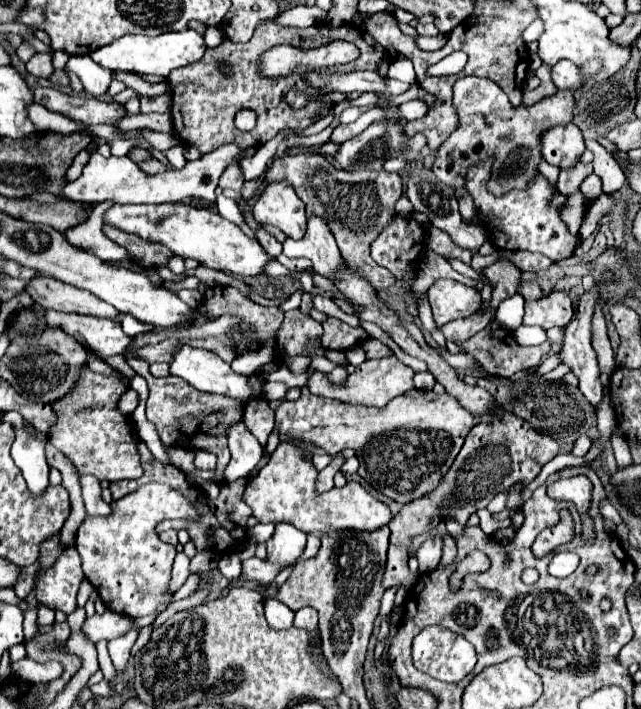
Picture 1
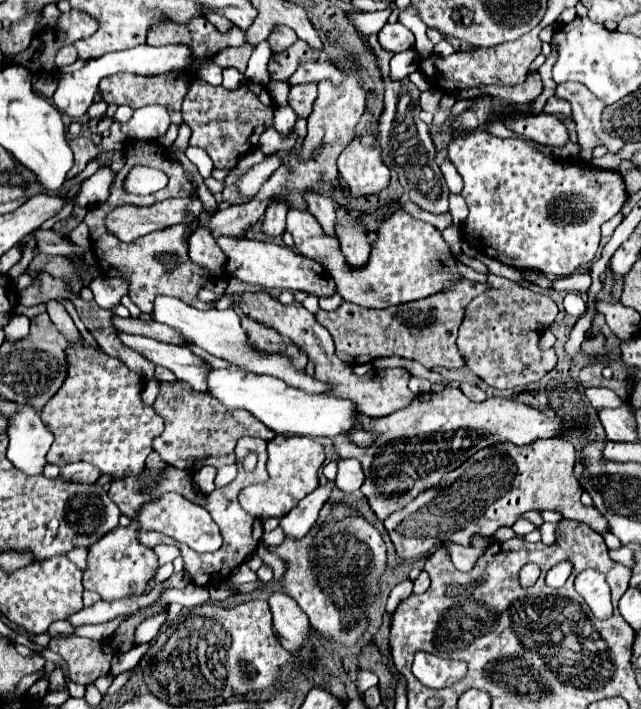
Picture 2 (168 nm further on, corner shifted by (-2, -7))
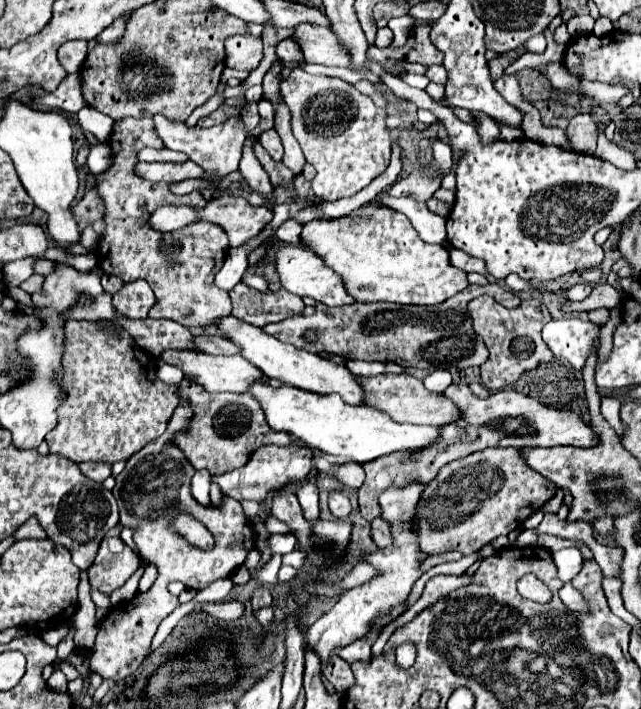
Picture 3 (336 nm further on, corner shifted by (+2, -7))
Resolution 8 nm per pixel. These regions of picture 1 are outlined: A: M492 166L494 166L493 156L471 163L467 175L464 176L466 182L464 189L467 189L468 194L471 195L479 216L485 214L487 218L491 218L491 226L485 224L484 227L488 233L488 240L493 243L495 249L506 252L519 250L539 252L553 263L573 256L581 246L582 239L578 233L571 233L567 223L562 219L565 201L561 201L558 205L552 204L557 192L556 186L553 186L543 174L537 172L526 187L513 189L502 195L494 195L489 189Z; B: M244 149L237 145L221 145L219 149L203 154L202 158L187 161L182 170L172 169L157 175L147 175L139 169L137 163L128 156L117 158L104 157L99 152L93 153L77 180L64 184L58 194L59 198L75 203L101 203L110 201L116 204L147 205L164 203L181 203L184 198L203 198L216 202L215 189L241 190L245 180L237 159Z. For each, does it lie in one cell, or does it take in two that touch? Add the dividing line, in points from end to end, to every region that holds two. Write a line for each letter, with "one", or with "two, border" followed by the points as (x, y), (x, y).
A: one
B: two, border (236, 163), (231, 163), (220, 174), (217, 182), (218, 185)

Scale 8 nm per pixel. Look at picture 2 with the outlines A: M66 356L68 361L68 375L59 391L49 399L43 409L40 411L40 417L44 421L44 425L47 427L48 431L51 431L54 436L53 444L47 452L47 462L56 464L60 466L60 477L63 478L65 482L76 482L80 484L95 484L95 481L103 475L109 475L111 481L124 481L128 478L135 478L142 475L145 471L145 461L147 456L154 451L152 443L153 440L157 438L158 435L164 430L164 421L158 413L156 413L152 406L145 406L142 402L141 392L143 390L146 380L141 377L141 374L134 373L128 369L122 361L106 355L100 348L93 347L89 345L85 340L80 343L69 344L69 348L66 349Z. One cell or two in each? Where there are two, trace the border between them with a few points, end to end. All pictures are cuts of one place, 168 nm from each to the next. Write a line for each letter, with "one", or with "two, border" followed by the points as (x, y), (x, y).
A: two, border (60, 466), (68, 462), (84, 461), (94, 465), (101, 474)

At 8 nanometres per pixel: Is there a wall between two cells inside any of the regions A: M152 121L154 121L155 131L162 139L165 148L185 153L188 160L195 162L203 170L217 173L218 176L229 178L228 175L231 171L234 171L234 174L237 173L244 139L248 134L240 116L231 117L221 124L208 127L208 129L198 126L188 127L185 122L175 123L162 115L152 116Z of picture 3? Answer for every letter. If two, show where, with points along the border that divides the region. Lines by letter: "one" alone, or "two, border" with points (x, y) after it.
A: one

